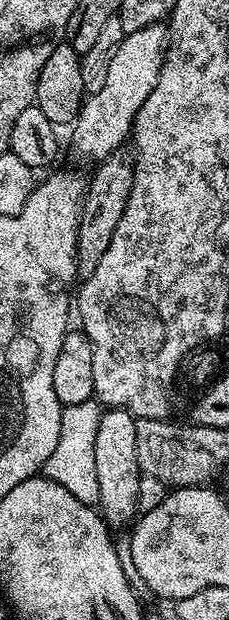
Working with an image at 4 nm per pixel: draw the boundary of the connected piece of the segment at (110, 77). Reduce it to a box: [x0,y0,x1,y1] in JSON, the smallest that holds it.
[71,24,168,163]

